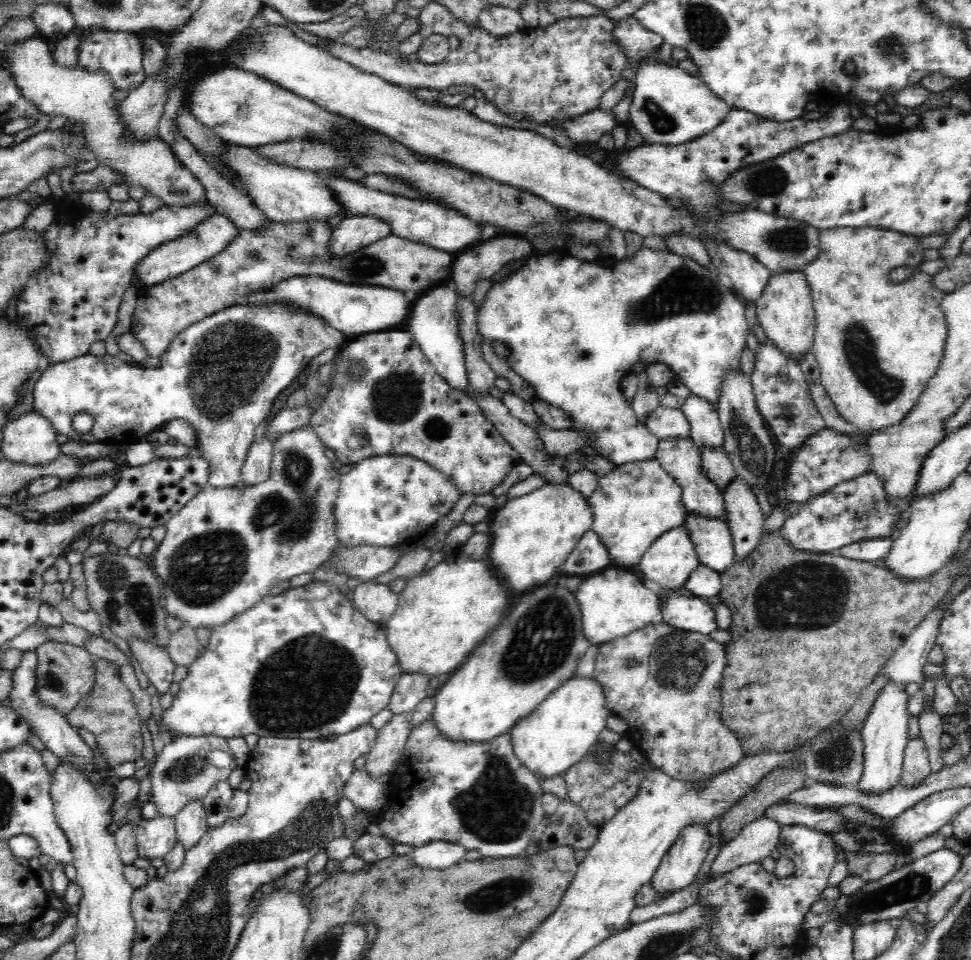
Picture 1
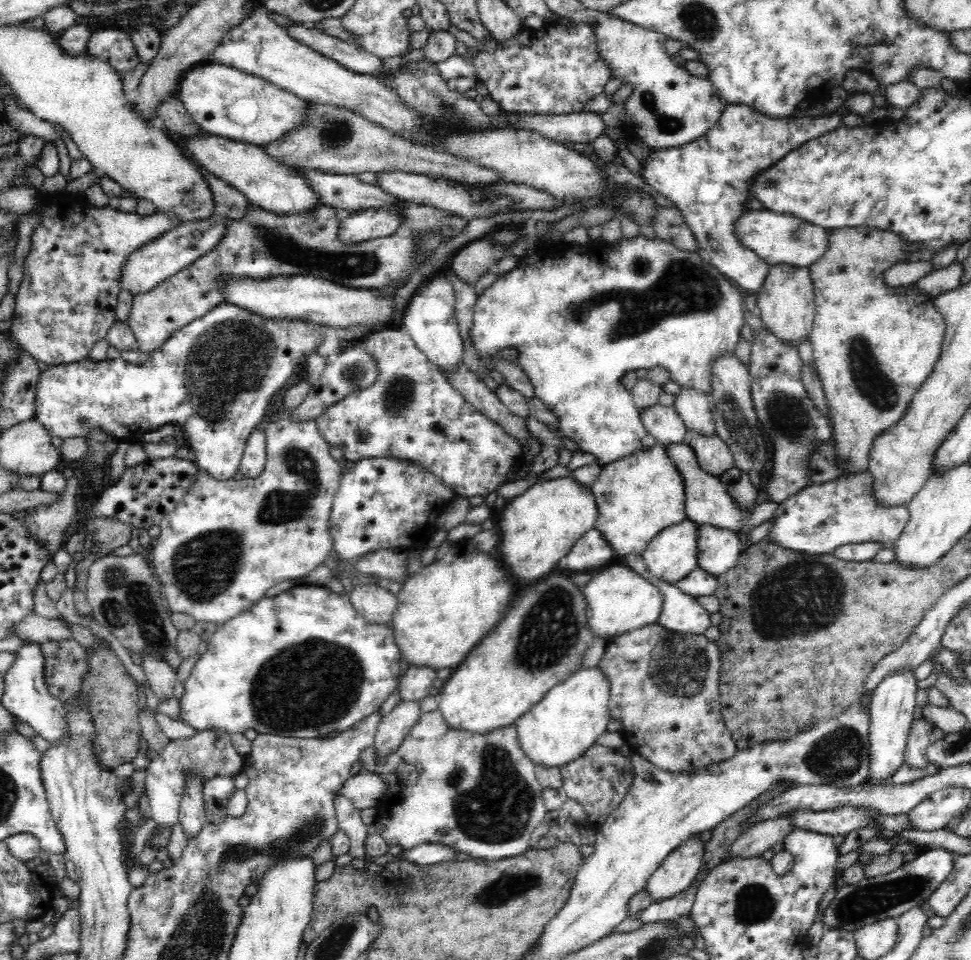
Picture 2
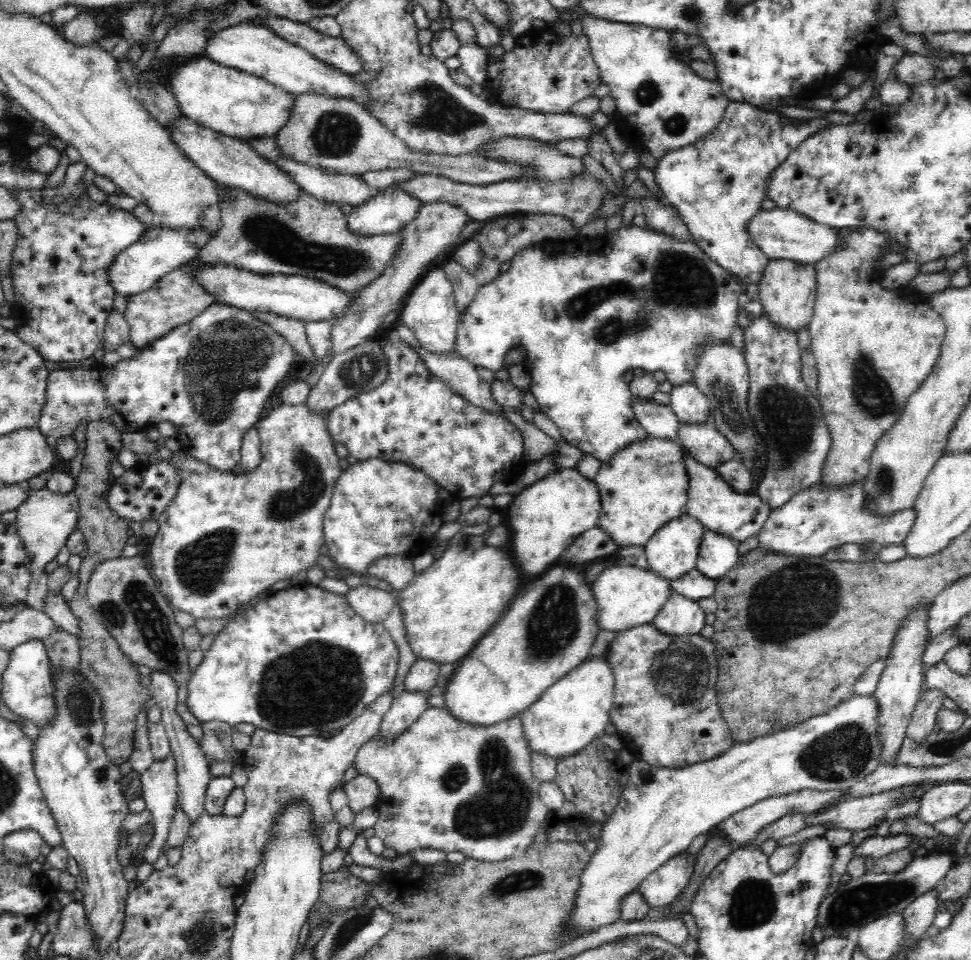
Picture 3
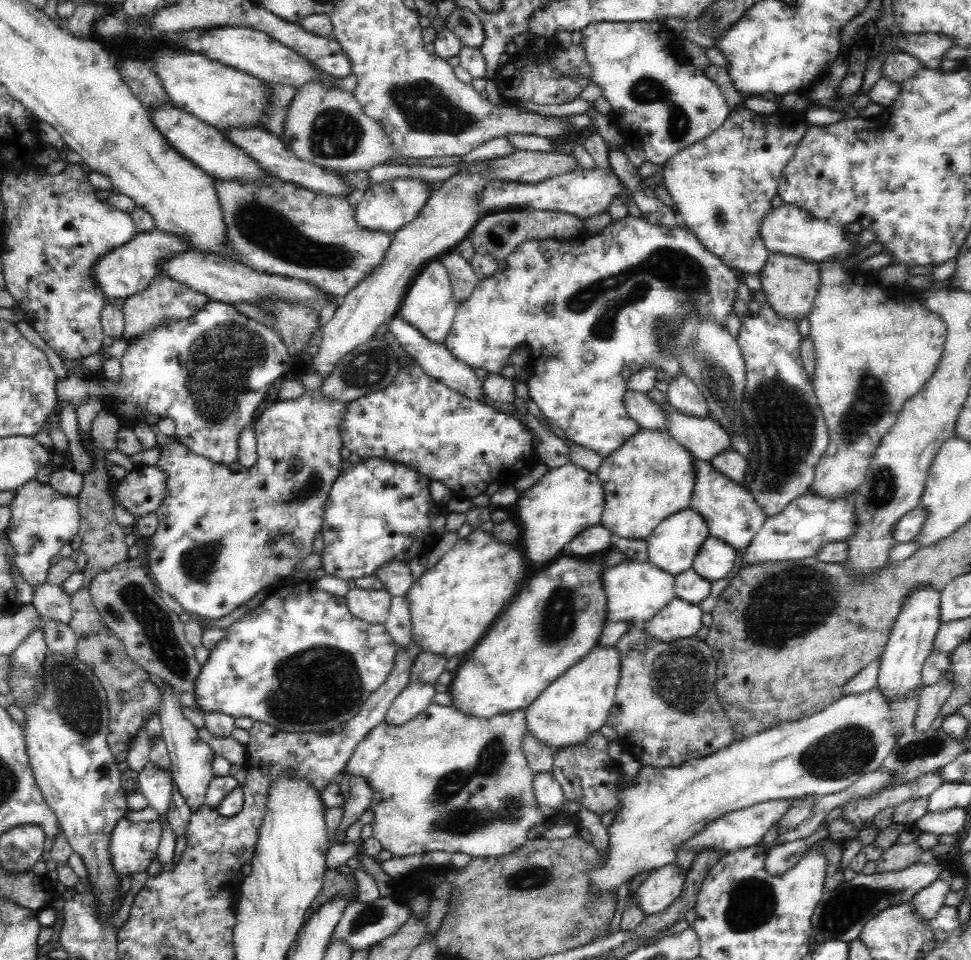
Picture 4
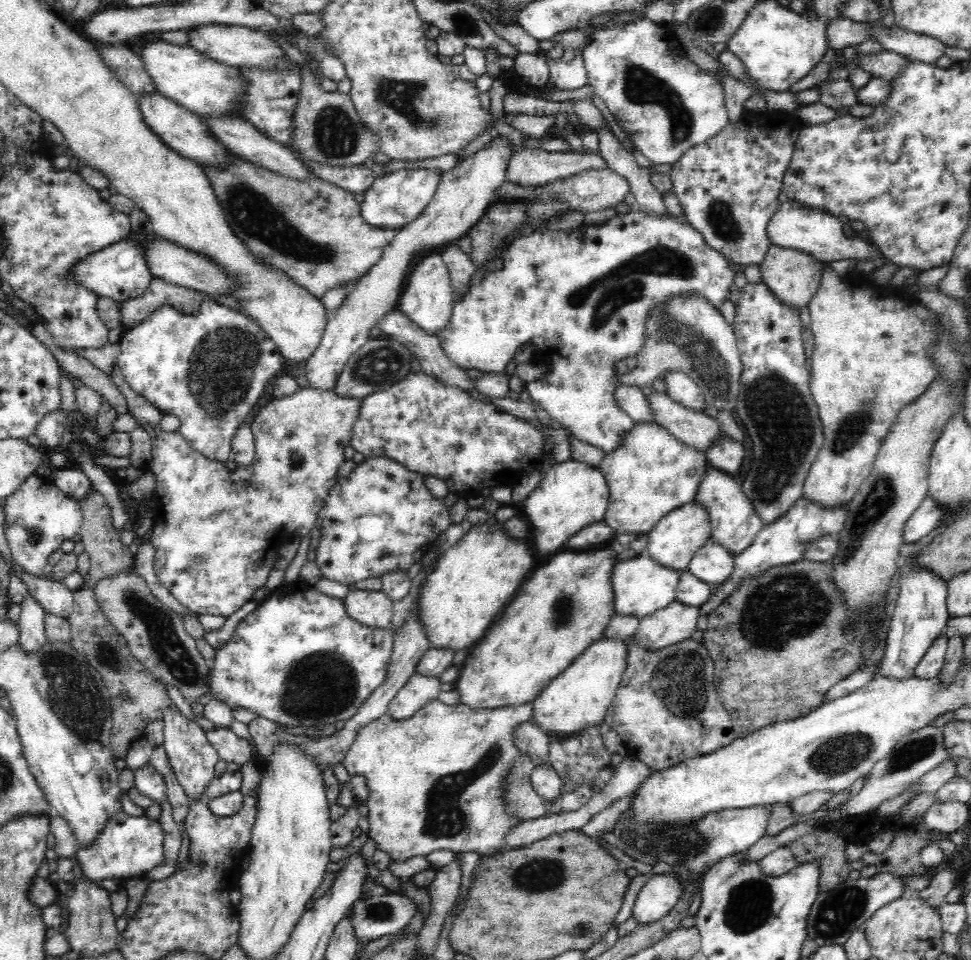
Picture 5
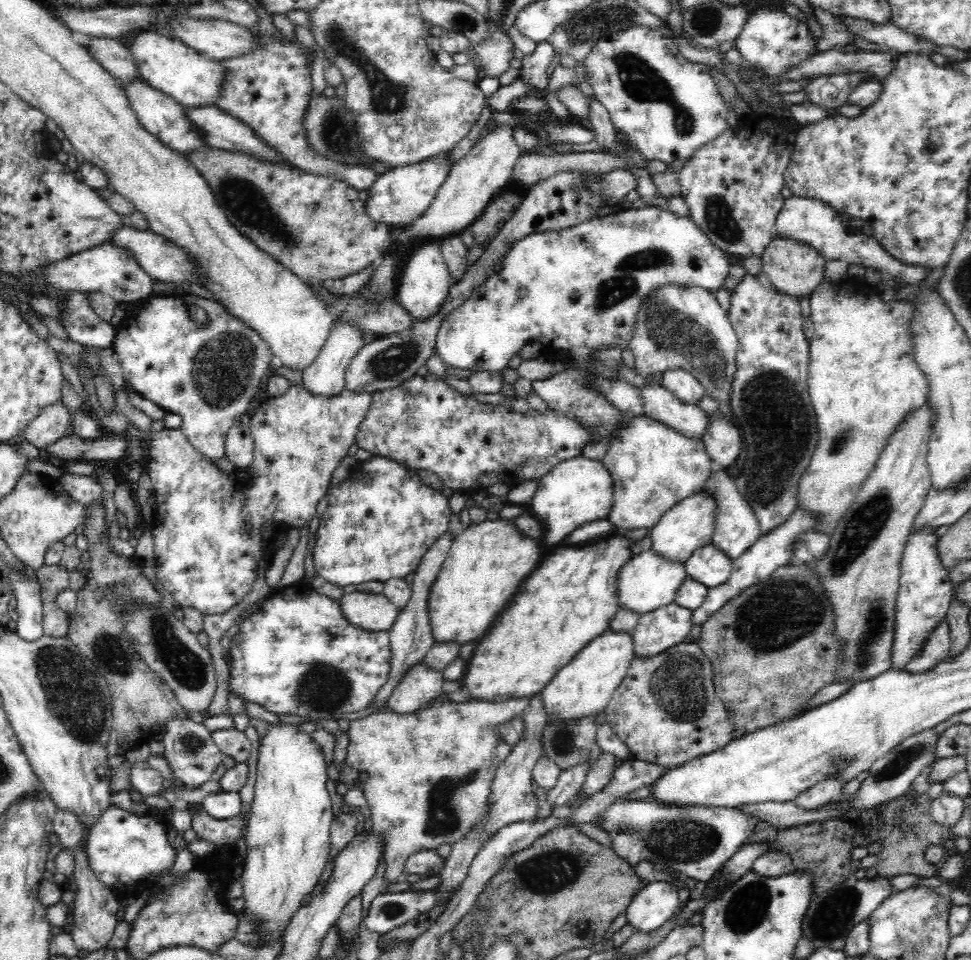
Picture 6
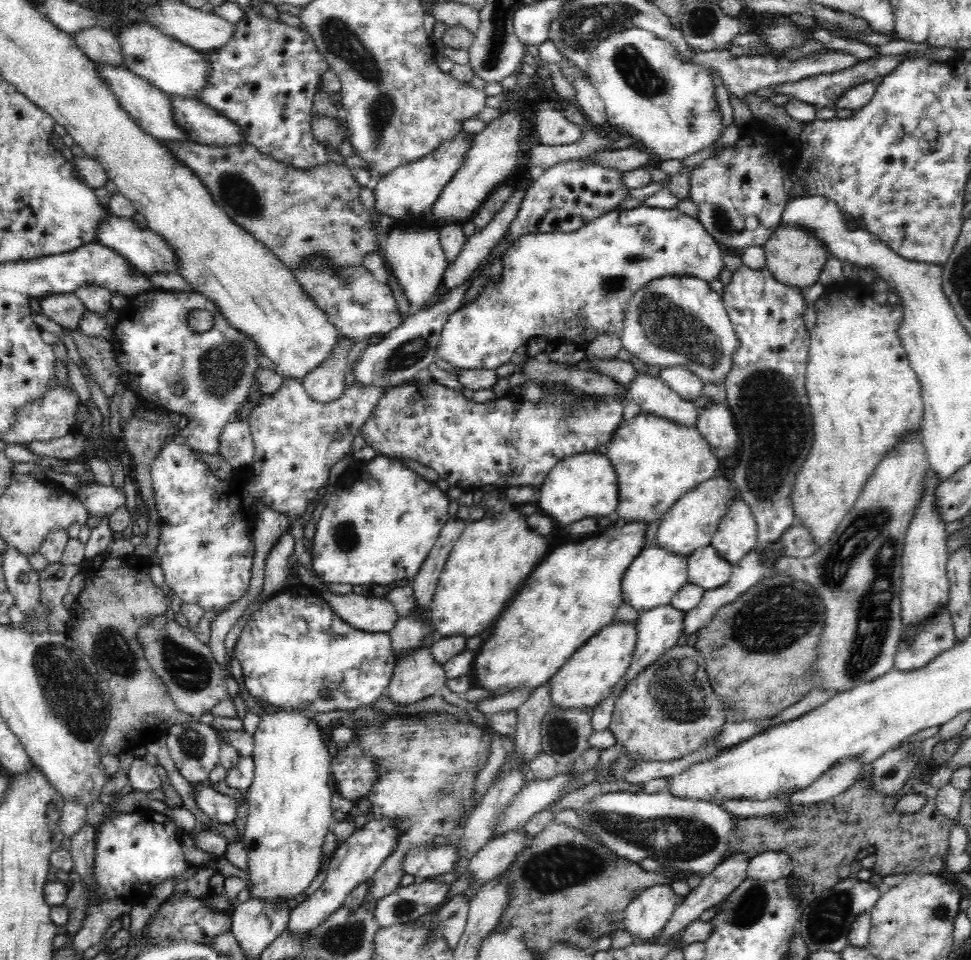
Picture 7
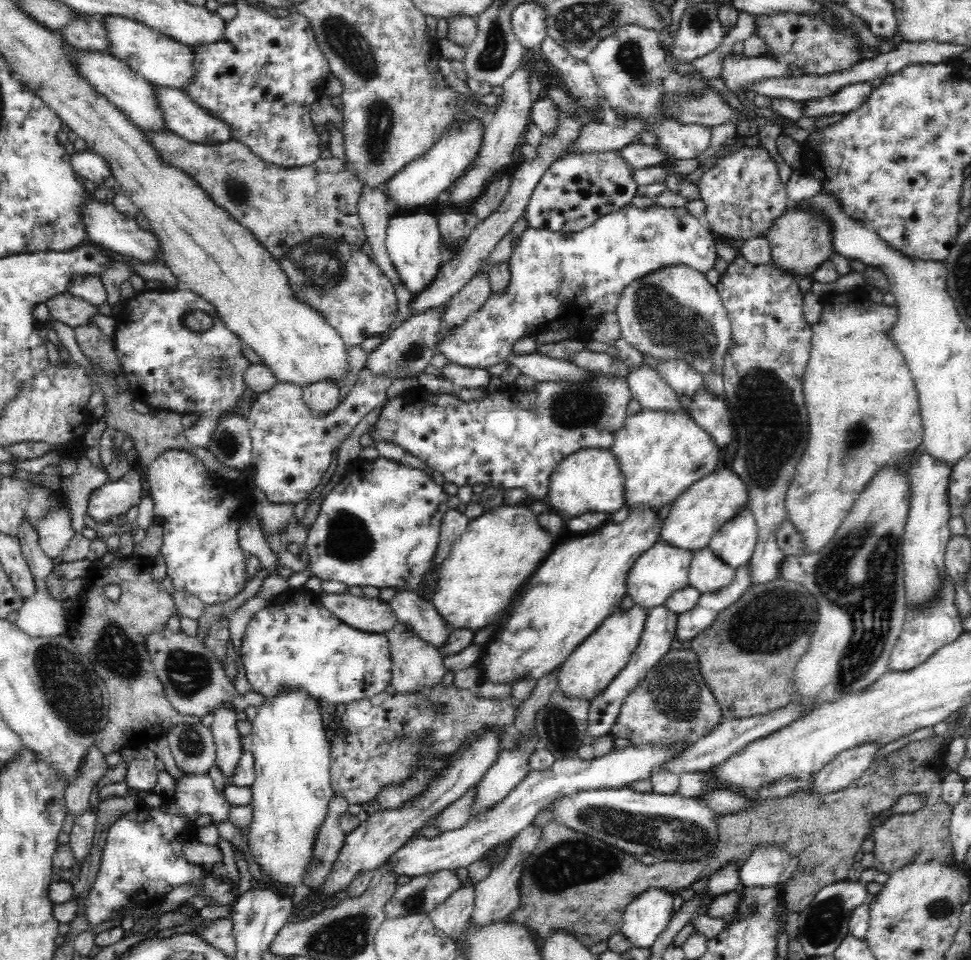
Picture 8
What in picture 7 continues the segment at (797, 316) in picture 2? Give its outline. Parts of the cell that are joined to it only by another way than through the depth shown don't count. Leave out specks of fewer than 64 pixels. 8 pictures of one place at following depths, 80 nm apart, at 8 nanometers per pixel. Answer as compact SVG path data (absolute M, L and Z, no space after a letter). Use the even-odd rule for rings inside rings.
M779 225L773 230L770 240L764 244L763 249L766 257L765 267L776 276L776 280L780 280L780 283L788 284L790 287L799 288L802 292L806 288L812 288L819 281L820 272L830 258L825 244L821 244L814 235L810 235L808 231L804 231L802 227L796 227L796 225L787 227Z

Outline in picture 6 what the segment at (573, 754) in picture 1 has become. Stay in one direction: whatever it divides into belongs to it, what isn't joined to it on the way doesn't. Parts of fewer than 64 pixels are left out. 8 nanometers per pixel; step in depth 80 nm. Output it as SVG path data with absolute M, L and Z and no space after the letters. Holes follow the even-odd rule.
M608 629L591 640L541 690L540 699L547 721L572 721L581 718L596 720L598 716L605 713L613 692L627 675L634 654L632 635L626 632L616 633Z

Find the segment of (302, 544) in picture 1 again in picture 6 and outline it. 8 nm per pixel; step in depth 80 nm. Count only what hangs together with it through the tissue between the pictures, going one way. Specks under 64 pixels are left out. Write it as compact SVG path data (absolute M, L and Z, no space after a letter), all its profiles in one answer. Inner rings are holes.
M303 384L290 385L285 393L280 396L270 397L266 403L257 408L255 414L251 417L249 427L251 428L254 440L255 450L253 453L253 462L250 467L244 470L235 470L228 474L222 472L213 461L197 452L186 439L182 429L163 428L160 431L153 431L150 436L148 461L145 469L152 482L157 503L157 512L152 514L152 524L155 526L151 530L152 539L155 546L155 572L156 577L166 592L170 593L174 602L177 602L182 608L192 608L198 610L203 615L206 614L224 614L233 606L236 606L252 590L256 584L259 564L266 562L268 553L266 553L266 542L263 542L261 532L263 528L270 523L274 523L274 528L280 531L283 529L298 529L308 526L316 516L316 508L320 500L328 496L330 484L334 471L339 466L342 459L347 456L349 447L355 444L356 430L359 424L363 422L367 415L368 407L371 406L372 393L353 393L344 389L336 396L320 396L312 394Z

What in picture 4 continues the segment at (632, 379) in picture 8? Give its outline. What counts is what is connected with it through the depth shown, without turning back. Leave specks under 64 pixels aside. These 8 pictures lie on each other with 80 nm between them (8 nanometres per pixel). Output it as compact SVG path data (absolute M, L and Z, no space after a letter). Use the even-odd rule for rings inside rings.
M667 402L661 410L665 411L670 435L696 460L711 463L716 456L732 450L731 436L709 416L684 416Z

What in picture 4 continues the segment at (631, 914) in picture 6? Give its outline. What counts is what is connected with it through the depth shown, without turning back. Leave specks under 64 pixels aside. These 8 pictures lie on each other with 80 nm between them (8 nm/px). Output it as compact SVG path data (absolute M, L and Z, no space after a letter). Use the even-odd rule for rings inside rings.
M675 861L648 874L635 894L645 916L656 915L680 896L686 872Z

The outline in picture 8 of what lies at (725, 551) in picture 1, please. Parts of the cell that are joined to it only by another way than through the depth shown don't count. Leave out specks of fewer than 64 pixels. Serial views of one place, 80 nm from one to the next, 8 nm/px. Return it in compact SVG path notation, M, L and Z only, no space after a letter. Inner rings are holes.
M708 546L694 552L689 566L689 585L701 594L716 592L732 583L735 570L720 560Z

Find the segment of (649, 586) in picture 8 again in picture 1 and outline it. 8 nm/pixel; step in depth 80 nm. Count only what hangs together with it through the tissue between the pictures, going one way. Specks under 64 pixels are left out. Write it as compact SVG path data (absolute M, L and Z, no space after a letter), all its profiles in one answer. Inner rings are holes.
M604 570L602 574L584 580L575 590L574 596L580 596L580 619L584 637L590 645L628 636L629 632L644 628L657 620L661 612L659 595L647 586L642 586L634 574L620 570Z

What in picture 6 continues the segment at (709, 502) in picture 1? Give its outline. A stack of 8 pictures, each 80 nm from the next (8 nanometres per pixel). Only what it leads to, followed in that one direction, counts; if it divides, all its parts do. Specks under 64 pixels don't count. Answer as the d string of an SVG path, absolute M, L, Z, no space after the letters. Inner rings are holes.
M714 469L711 478L703 486L708 493L715 495L718 508L715 517L715 527L712 534L712 543L716 548L726 553L729 559L736 560L748 547L752 546L761 535L758 517L750 504L738 491L736 482L721 469Z

